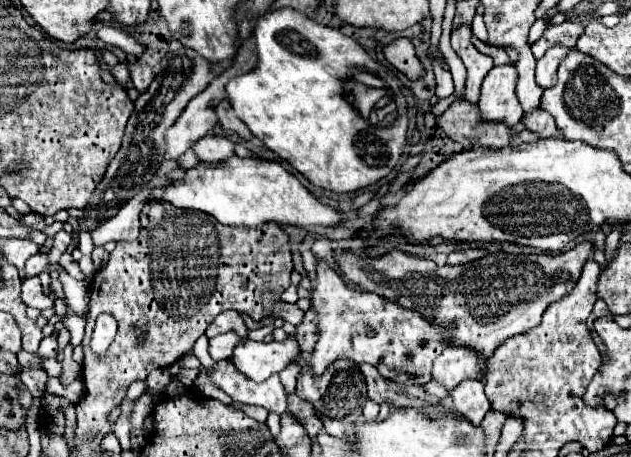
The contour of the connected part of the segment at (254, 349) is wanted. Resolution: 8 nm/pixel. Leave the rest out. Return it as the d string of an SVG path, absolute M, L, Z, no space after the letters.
M244 339L234 347L230 359L236 365L236 369L244 373L244 377L252 381L266 381L274 373L286 369L288 363L296 361L298 353L298 343L294 339L286 339L284 343Z

